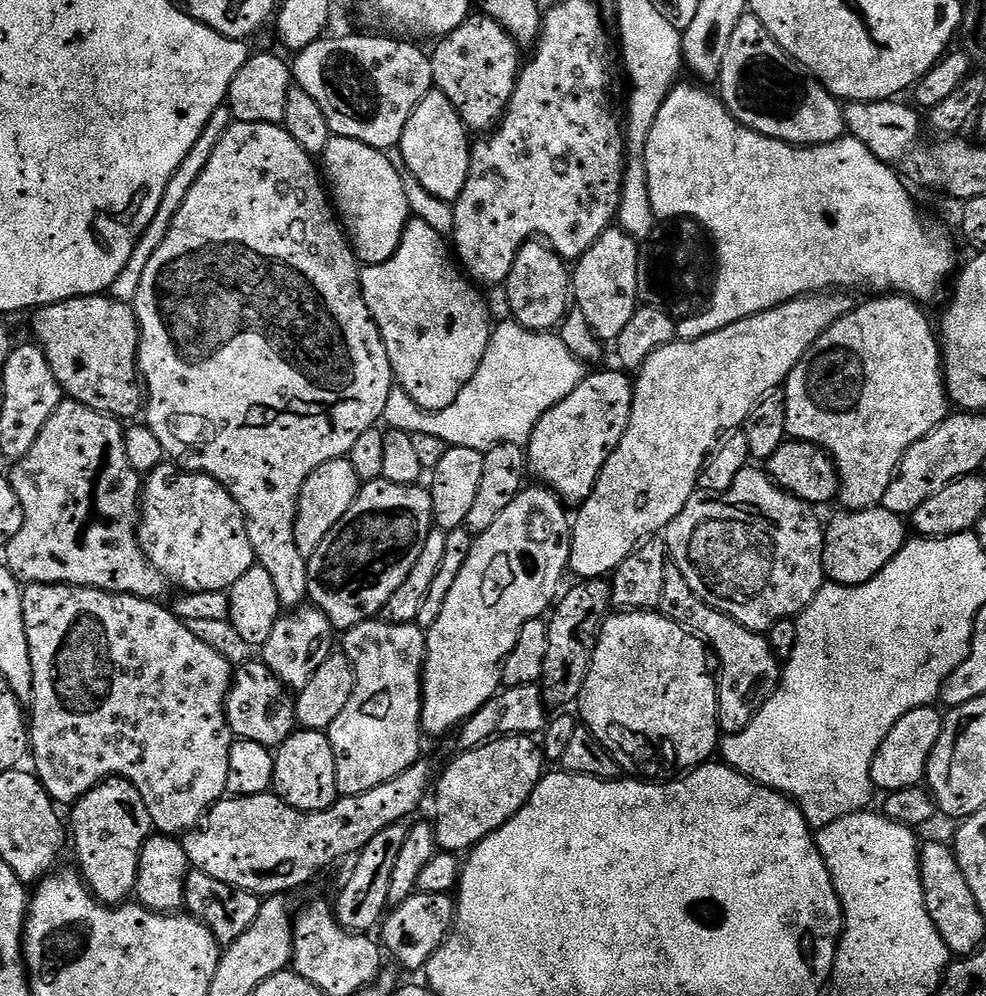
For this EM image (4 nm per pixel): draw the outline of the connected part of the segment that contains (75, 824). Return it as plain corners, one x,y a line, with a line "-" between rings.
104,780
71,805
70,840
76,843
78,871
92,895
102,904
119,906
135,893
138,858
142,846
153,835
150,810
129,780

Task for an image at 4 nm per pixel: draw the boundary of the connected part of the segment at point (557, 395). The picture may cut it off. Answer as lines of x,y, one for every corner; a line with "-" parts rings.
511,318
497,323
492,330
492,337
486,346
486,354
470,382
462,386
458,398
450,406
446,406
437,412
428,412
425,408
419,408
406,394
406,390
399,386
393,386
390,390
390,398
386,398
386,410
382,417
383,423
388,428
397,428
403,432
434,435
440,438
447,446
457,448
466,446
476,451
484,452
496,444
527,445
532,436
534,426
566,394
570,394
584,381
586,375
585,365
578,357
566,348
560,335
555,331
531,332

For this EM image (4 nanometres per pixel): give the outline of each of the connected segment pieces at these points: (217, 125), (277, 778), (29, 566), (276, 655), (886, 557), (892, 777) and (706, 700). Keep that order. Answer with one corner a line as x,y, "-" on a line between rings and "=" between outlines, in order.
226,106
214,110
214,114
210,114
210,122
206,122
206,130
202,130
202,138
198,138
198,142
194,142
194,150
190,150
190,154
186,154
182,166
178,166
178,170
174,170
174,174
170,178
170,186
166,186
166,194
162,194
162,206
158,206
158,214
154,214
154,222
150,222
150,226
146,226
142,238
138,238
138,246
134,246
134,254
130,254
130,262
126,262
126,270
122,270
122,274
118,274
118,278
114,278
110,289
113,300
121,300
123,304
132,304
135,301
138,294
138,282
142,282
142,270
146,270
146,262
150,262
154,250
158,250
158,246
162,246
162,238
166,238
169,228
172,227
174,214
178,214
182,202
186,202
186,194
190,194
190,186
194,186
194,182
198,182
198,174
202,174
206,162
210,162
210,154
214,154
214,146
218,146
222,134
233,122
232,111
=
297,730
278,745
274,755
272,788
281,800
299,812
321,812
336,803
338,793
334,750
328,741
327,731
=
67,398
61,399
60,404
50,414
50,422
42,426
42,434
38,434
38,442
30,446
30,454
26,454
21,460
15,461
11,465
10,479
14,486
14,494
18,494
18,502
22,502
22,530
18,530
18,535
2,550
2,558
7,562
8,568
20,581
21,585
30,584
72,584
76,588
97,588
103,592
121,592
123,596
140,596
143,600
161,599
167,588
170,588
170,582
165,578
154,565
148,561
148,555
145,554
140,545
140,502
142,499
142,476
141,473
130,466
130,458
126,458
126,442
124,441
125,425
117,417
107,416
98,410
90,410
77,400
=
301,606
287,614
281,615
274,626
274,634
266,638
262,645
262,662
279,678
290,690
299,690
306,686
306,682
326,662
326,658
333,655
332,623
314,606
=
884,507
867,508
866,510
841,511
841,516
836,516
832,521
827,521
824,529
824,570
827,579
834,584
855,586
865,584
874,579
880,571
902,550
909,539
910,532
906,527
906,520
903,516
895,516
890,510
=
936,706
910,710
886,734
882,746
874,754
874,762
870,762
870,778
873,789
880,788
884,794
906,790
919,785
928,771
928,759
934,750
934,742
938,742
938,734
942,734
944,716
=
620,610
615,614
609,615
604,623
600,625
596,646
592,649
592,661
586,674
586,682
580,691
580,699
578,701
580,712
578,711
578,716
582,721
583,727
592,731
594,738
598,738
598,742
602,742
602,746
616,759
617,764
620,765
625,773
631,774
636,778
672,778
677,774
687,773
693,768
709,763
717,751
722,739
722,733
718,718
717,677
714,675
713,669
712,672
708,669
708,656
710,660
709,649
701,637
689,632
681,624
675,624
670,618
661,616
659,611
630,612

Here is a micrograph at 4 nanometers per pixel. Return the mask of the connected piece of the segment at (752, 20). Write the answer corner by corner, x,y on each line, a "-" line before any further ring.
746,14
740,19
738,26
734,26
734,34
726,45
726,54
722,54
718,95
727,106
728,113
742,126
763,136
769,136
771,140
781,140
784,144
797,146
829,144
841,139
846,132
841,101
808,69
803,68
795,58
788,56
766,30
766,26
762,26
760,19
751,14

